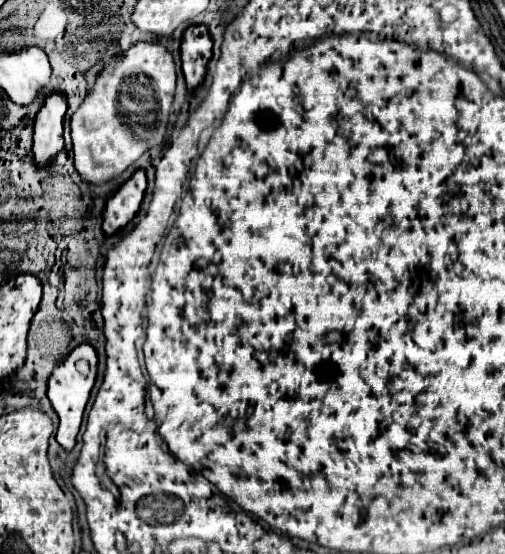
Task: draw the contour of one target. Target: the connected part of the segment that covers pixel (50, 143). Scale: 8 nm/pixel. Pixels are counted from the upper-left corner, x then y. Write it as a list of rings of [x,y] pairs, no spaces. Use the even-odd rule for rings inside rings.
[[[53,92],[45,98],[43,108],[35,118],[33,134],[33,162],[35,168],[47,168],[55,156],[63,150],[63,118],[67,112],[67,100],[63,94]]]

